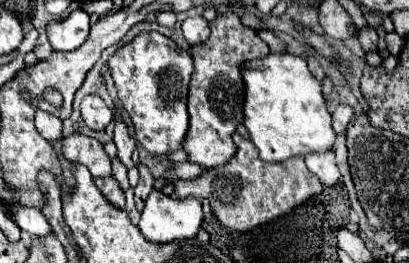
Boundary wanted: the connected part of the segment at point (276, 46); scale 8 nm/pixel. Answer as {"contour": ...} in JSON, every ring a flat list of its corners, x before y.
{"contour":[[261,29,257,31,259,37,269,46,270,52,283,54,286,51,285,43,277,38,270,30]]}

